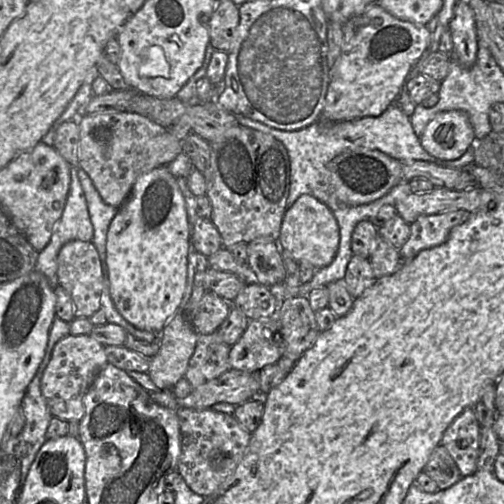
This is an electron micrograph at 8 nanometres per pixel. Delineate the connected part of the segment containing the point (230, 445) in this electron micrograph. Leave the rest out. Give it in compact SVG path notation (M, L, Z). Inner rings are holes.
M177 409L181 434L181 452L177 471L188 487L204 498L210 496L231 476L245 455L251 433L243 428L234 415L213 409Z

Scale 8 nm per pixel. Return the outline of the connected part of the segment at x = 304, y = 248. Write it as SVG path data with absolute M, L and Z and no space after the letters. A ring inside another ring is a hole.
M304 194L286 211L280 230L279 245L297 261L306 261L314 268L329 265L337 253L340 232L337 220L330 208L317 198Z

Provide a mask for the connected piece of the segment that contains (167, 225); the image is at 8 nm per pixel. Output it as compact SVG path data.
M166 166L155 168L143 173L135 181L129 197L119 208L119 211L110 223L106 240L106 264L108 268L109 289L111 300L121 316L134 327L161 333L169 319L180 309L187 283L188 267L188 219L184 198L179 190L177 179L169 172Z

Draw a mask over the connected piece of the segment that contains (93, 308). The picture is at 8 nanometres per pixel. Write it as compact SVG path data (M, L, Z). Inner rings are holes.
M69 241L62 246L57 256L58 284L70 295L75 318L90 318L101 308L103 277L99 254L92 242Z

